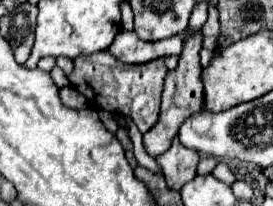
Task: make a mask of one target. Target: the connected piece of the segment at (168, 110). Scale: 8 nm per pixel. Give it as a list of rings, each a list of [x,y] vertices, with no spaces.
[[[184,32],[184,48],[180,54],[180,62],[176,66],[176,70],[170,70],[164,82],[164,92],[162,92],[162,110],[160,110],[160,120],[158,124],[144,134],[144,148],[146,152],[154,158],[158,154],[162,154],[164,150],[168,150],[168,146],[172,144],[172,138],[176,136],[180,124],[184,122],[184,118],[188,118],[190,114],[196,114],[202,110],[202,82],[200,82],[200,52],[202,48],[202,32]]]

